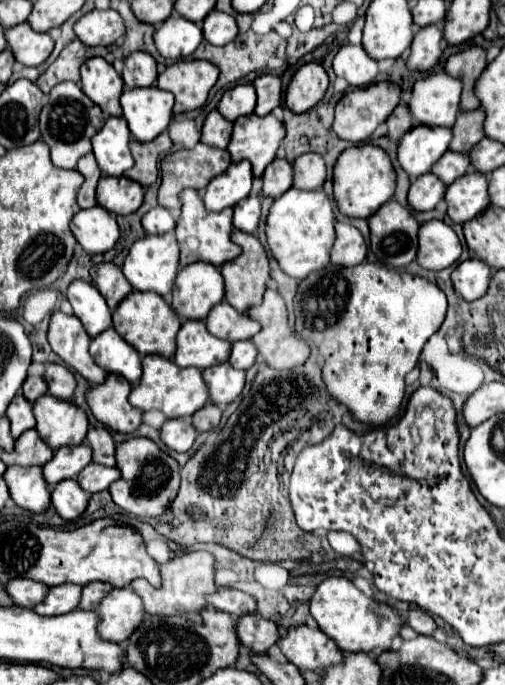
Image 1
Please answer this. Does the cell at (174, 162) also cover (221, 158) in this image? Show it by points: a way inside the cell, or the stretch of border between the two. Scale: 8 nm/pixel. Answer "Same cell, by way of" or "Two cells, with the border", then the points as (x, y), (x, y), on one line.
Same cell, by way of (196, 156)

